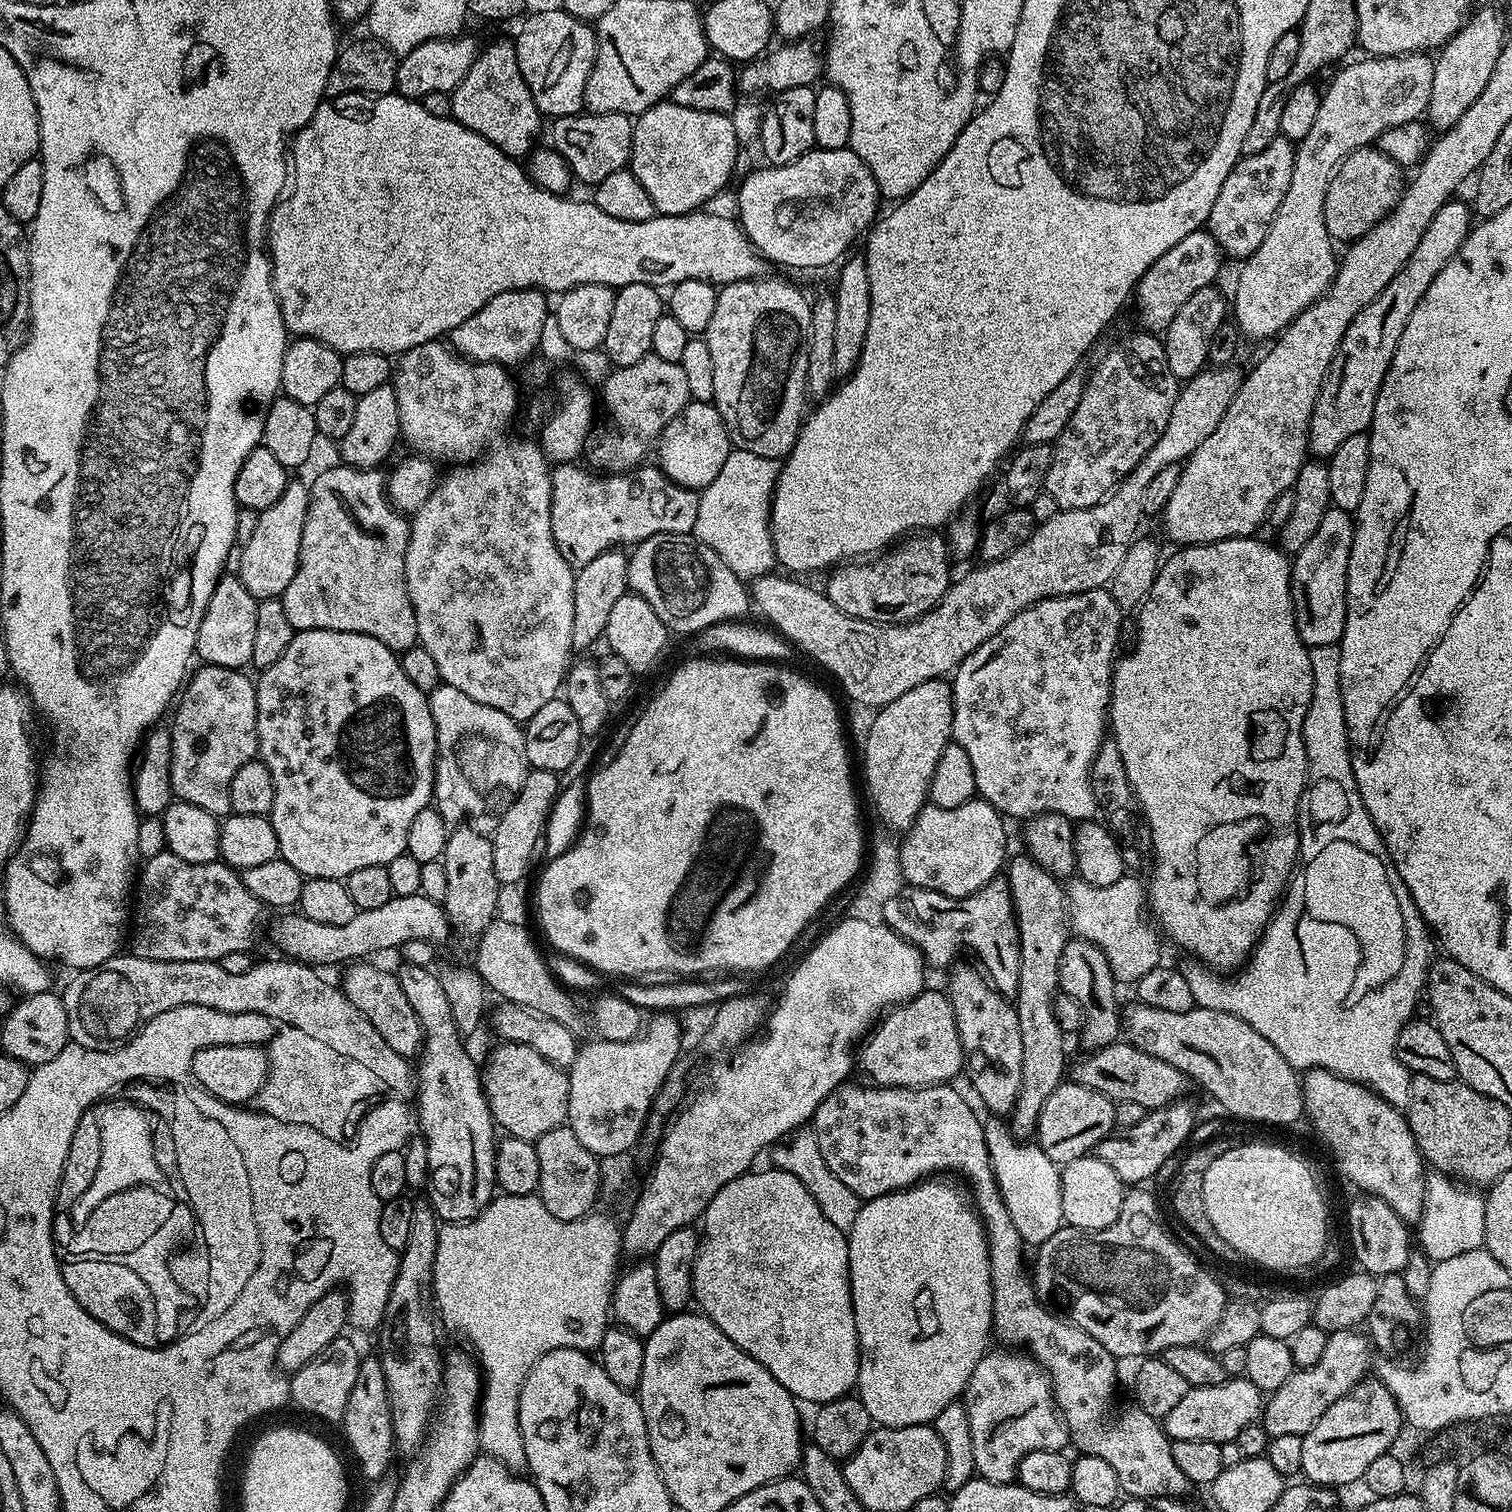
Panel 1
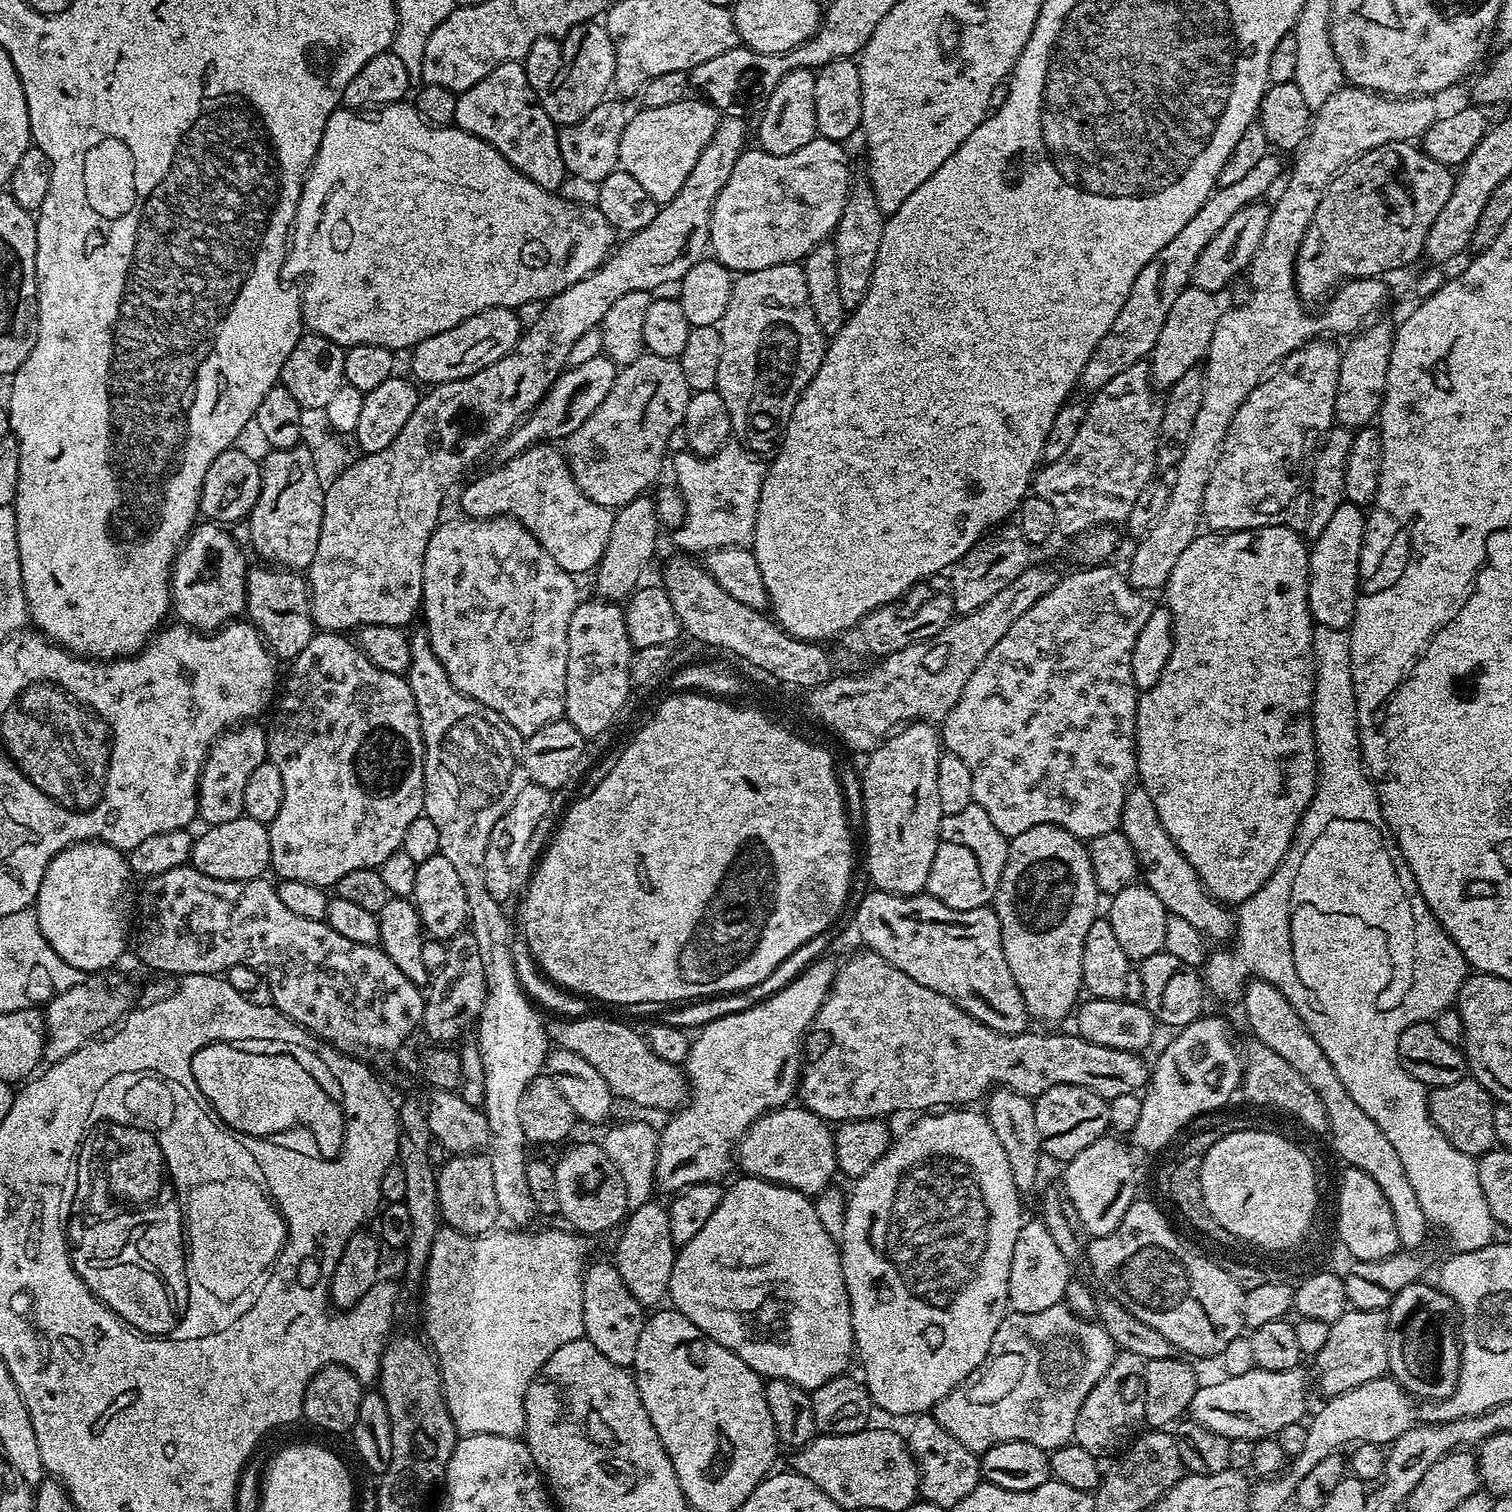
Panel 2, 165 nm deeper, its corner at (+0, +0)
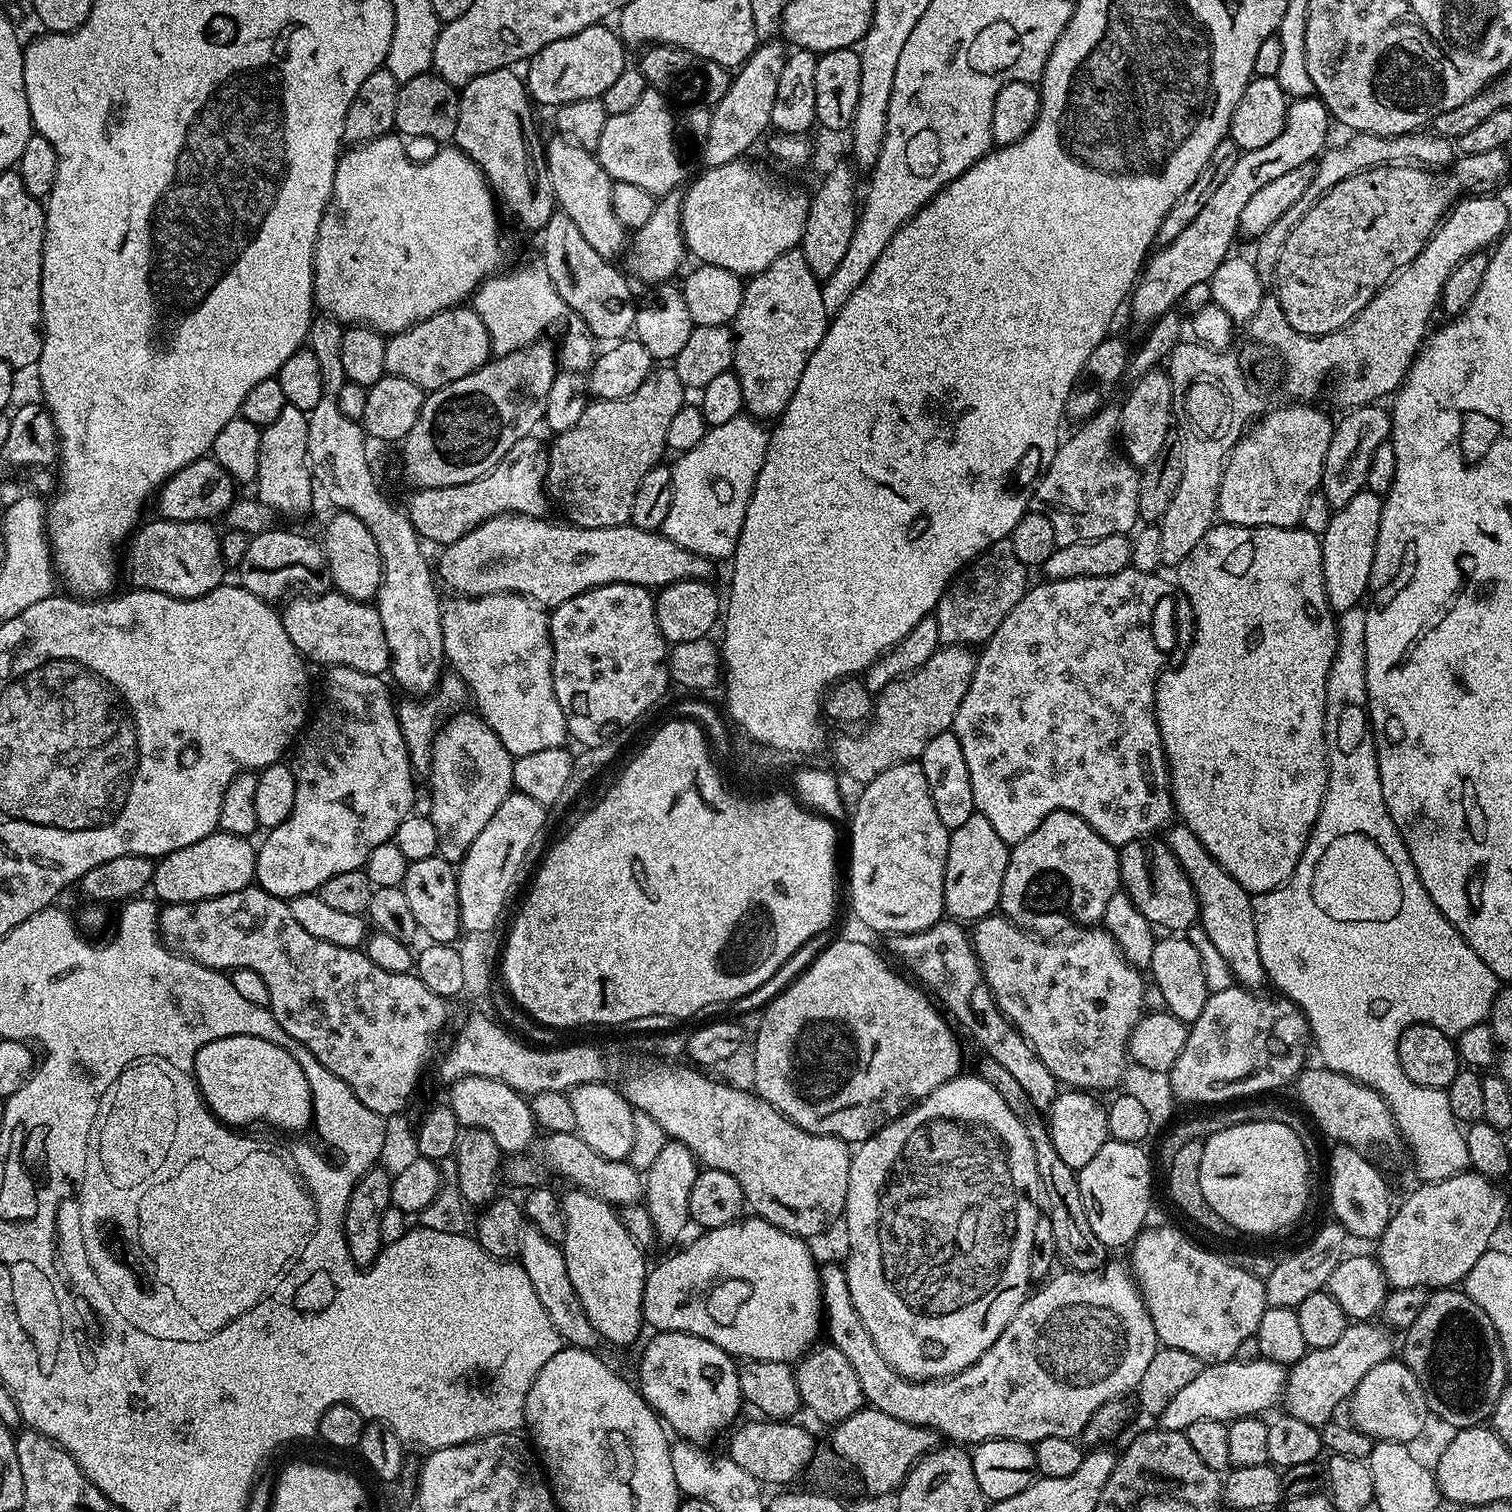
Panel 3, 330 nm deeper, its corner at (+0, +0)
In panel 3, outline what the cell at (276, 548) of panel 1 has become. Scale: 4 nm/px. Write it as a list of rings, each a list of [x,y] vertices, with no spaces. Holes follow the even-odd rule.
[[[287,404],[264,428],[260,429],[258,466],[254,487],[255,495],[266,506],[278,510],[284,516],[304,516],[312,508],[314,481],[308,462],[307,426],[309,413],[298,410],[298,406]]]

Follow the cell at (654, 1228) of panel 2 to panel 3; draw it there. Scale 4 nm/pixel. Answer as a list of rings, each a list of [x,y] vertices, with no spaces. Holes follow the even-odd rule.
[[[669,1139],[662,1146],[662,1151],[658,1153],[658,1158],[654,1158],[654,1162],[650,1162],[650,1166],[643,1173],[644,1198],[642,1204],[650,1214],[650,1222],[654,1226],[657,1241],[661,1245],[674,1243],[683,1234],[684,1227],[689,1227],[688,1207],[690,1206],[690,1190],[694,1186],[694,1178],[697,1171],[698,1161],[696,1155],[685,1144],[679,1144],[678,1141]]]

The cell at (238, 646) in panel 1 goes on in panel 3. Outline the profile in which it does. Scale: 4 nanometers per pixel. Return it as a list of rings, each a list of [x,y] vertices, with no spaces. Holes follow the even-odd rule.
[[[155,518],[147,524],[141,523],[127,541],[128,553],[123,553],[122,568],[128,571],[132,579],[133,589],[145,588],[148,592],[161,592],[167,596],[173,596],[179,600],[193,600],[199,596],[205,596],[210,590],[219,588],[225,583],[226,565],[220,549],[219,531],[212,529],[213,525],[206,520],[165,520]]]

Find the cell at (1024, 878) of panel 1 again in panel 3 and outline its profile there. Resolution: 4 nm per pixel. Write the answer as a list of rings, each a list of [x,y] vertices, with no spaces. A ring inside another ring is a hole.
[[[1058,810],[1054,814],[1047,816],[1038,826],[1038,830],[1034,830],[1034,834],[1026,834],[1026,838],[1022,838],[1022,842],[1011,845],[1008,853],[1006,874],[1002,878],[999,911],[1007,916],[1009,920],[1015,922],[1019,928],[1023,928],[1025,932],[1031,932],[1033,936],[1039,936],[1041,938],[1060,938],[1065,934],[1071,933],[1068,931],[1071,930],[1072,924],[1084,924],[1080,926],[1099,925],[1104,918],[1106,902],[1110,902],[1110,898],[1114,898],[1114,894],[1120,887],[1120,853],[1117,845],[1106,842],[1106,838],[1102,838],[1102,834],[1098,834],[1094,831],[1078,814],[1067,812],[1066,810]]]

